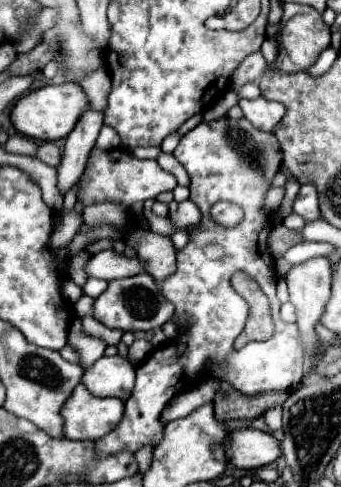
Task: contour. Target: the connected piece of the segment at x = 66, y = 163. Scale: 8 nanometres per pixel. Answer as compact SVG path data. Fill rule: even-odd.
M88 107L80 115L72 133L66 137L62 163L58 167L58 189L62 193L66 193L82 177L100 127L102 127L102 113Z

